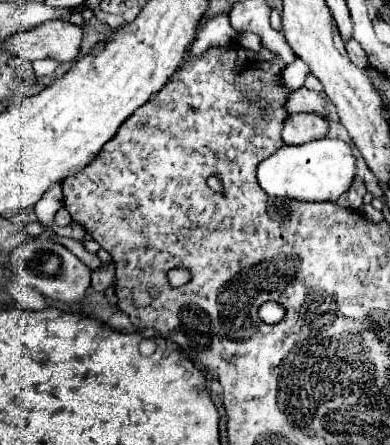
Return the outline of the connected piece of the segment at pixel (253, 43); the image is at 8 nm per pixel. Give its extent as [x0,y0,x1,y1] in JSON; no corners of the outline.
[237,32,261,52]

